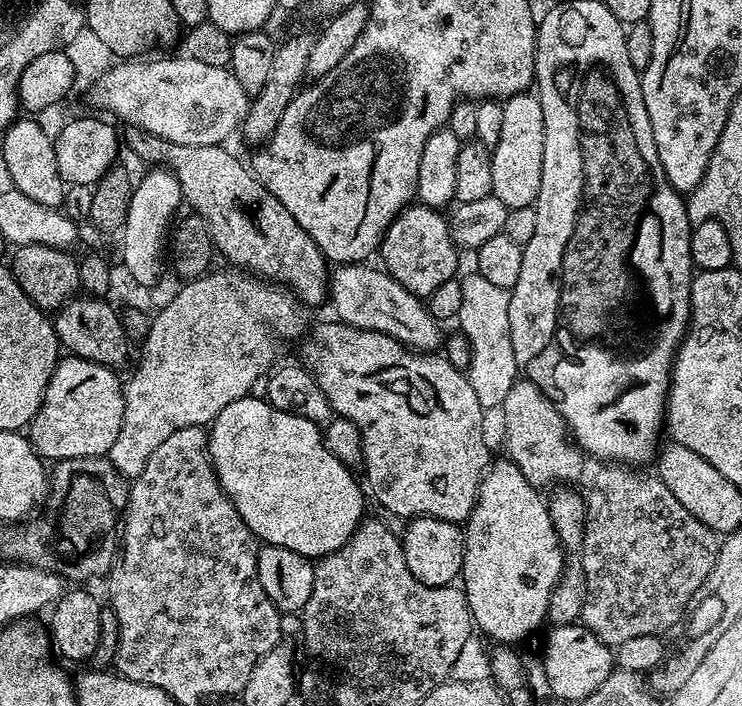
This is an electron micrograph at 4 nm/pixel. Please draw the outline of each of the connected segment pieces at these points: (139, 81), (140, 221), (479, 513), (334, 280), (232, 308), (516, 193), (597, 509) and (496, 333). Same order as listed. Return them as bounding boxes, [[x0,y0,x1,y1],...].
[[90,54,250,146],[120,167,182,288],[462,458,566,646],[330,263,441,354],[107,270,306,478],[492,94,546,208],[578,462,721,646],[460,274,518,410]]

